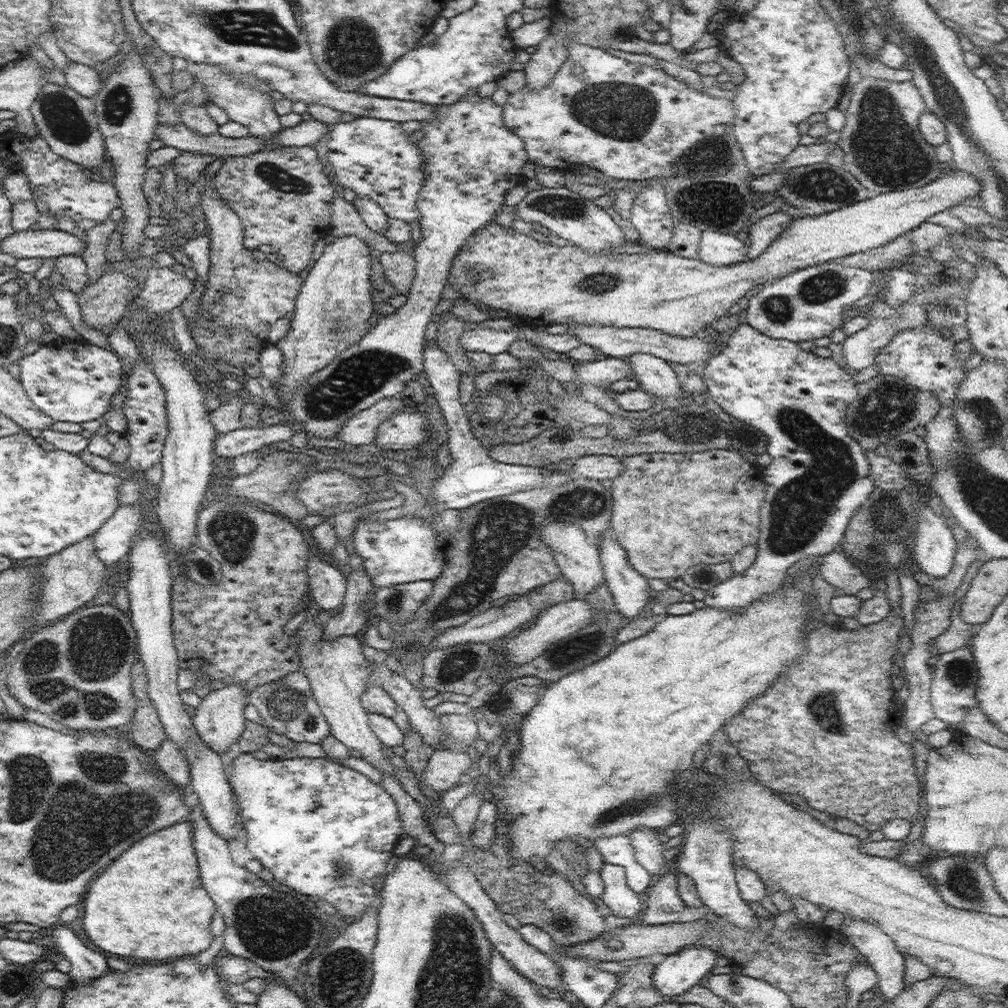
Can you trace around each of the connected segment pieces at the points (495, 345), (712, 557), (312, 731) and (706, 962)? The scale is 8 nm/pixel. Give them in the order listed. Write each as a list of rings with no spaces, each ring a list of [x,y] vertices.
[[[489,326],[478,327],[477,329],[464,331],[460,335],[460,344],[465,351],[474,350],[495,355],[506,352],[510,344],[519,337],[522,337],[522,335],[519,334],[516,327],[509,328],[509,330],[494,330]]]
[[[741,452],[637,454],[621,458],[623,471],[613,479],[613,514],[609,528],[626,551],[630,564],[642,576],[678,579],[697,563],[716,564],[732,560],[741,548],[756,545],[760,532],[760,512],[765,500],[763,469],[748,463]]]
[[[303,668],[274,683],[259,686],[255,692],[249,691],[249,703],[259,710],[260,716],[268,726],[266,728],[290,738],[294,743],[321,744],[322,740],[331,734],[329,724],[315,701],[311,684]]]
[[[704,945],[681,948],[665,955],[665,960],[656,966],[652,973],[652,986],[665,1001],[672,1001],[672,998],[701,984],[720,957],[720,953]]]

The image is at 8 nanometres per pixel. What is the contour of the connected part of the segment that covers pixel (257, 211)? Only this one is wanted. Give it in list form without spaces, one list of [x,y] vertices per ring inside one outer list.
[[[313,145],[290,146],[270,151],[258,151],[249,156],[226,156],[218,161],[212,177],[216,190],[239,216],[244,227],[243,245],[250,250],[262,244],[271,246],[273,259],[282,257],[282,268],[303,275],[312,265],[313,248],[317,240],[329,233],[334,188],[324,173]]]

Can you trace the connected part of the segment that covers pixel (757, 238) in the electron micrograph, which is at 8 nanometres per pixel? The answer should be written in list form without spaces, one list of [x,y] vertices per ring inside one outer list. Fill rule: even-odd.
[[[776,211],[765,217],[753,219],[752,225],[748,228],[750,233],[750,244],[746,256],[749,260],[754,260],[756,256],[763,253],[770,244],[779,237],[779,234],[788,228],[793,221],[792,215],[785,211]]]

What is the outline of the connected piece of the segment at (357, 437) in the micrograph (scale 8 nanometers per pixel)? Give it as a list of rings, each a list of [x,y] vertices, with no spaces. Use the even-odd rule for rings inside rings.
[[[397,396],[382,399],[371,408],[366,408],[350,418],[336,438],[351,446],[369,445],[374,442],[378,428],[384,420],[388,420],[394,413],[400,413],[402,409],[404,402]]]

